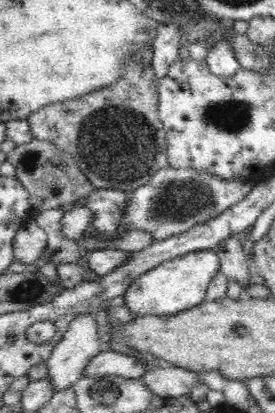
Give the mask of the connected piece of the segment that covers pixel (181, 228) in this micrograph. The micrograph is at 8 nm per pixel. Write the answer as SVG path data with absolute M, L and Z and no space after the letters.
M164 167L153 174L149 183L138 187L130 193L130 199L125 207L125 217L121 219L124 229L129 231L147 231L152 233L154 241L163 241L171 235L181 235L191 231L195 224L209 221L212 217L218 216L222 211L231 207L234 203L240 202L253 189L247 179L221 179L216 175L205 173L197 169Z

